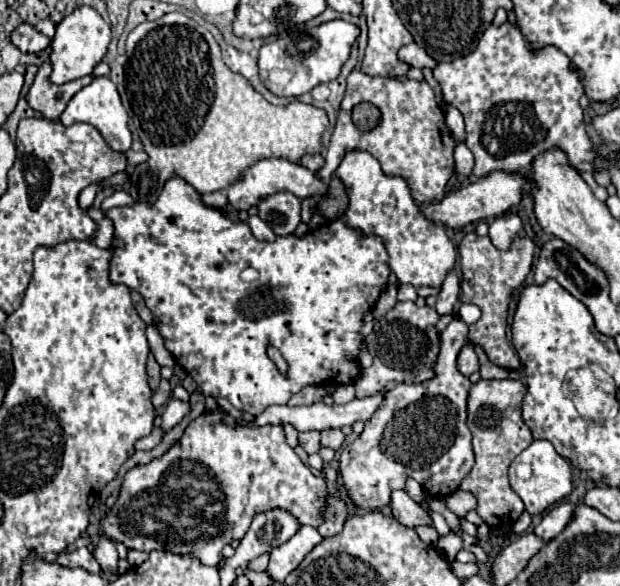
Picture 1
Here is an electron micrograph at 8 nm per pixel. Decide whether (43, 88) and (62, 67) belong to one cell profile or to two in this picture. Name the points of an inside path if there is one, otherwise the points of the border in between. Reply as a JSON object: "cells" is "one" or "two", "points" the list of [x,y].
{"cells":"two","points":[[50,61],[52,65],[50,80],[54,84],[65,84],[66,82],[92,75]]}

